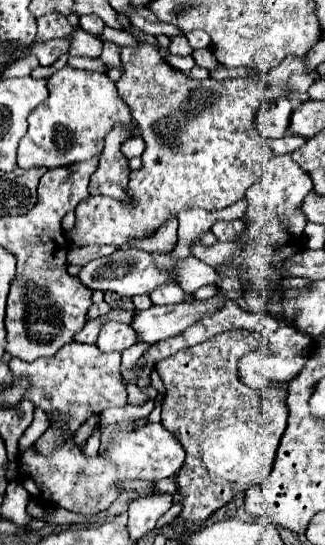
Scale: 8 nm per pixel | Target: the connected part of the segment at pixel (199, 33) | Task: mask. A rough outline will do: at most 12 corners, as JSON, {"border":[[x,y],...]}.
{"border":[[203,30],[187,34],[191,48],[207,48],[209,36]]}

